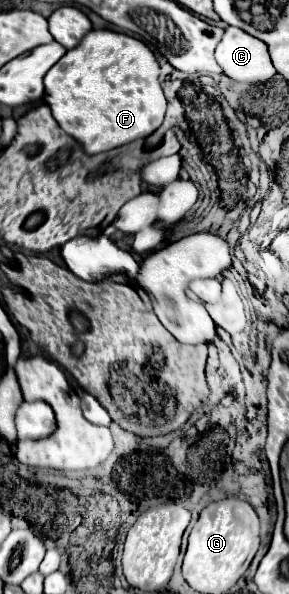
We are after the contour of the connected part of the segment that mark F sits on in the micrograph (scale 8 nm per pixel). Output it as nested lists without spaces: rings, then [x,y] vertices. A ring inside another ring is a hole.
[[[90,30],[76,48],[68,50],[46,72],[44,104],[50,106],[52,116],[56,118],[58,126],[66,134],[76,138],[88,154],[110,152],[138,138],[148,138],[162,126],[164,114],[166,114],[166,98],[158,82],[158,74],[160,74],[160,66],[156,62],[156,56],[144,42],[122,32]]]

